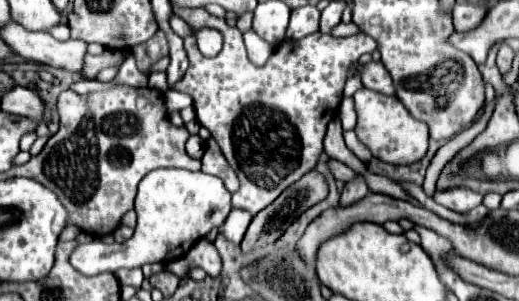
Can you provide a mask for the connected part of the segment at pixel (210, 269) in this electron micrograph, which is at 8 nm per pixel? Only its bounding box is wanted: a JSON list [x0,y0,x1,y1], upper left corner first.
[168,241,222,279]

